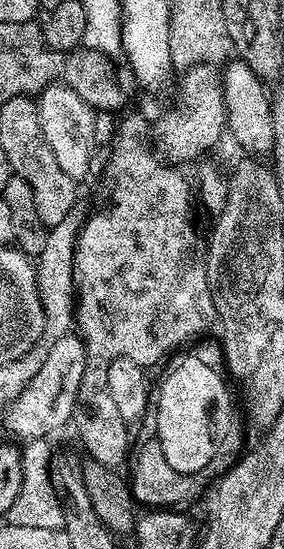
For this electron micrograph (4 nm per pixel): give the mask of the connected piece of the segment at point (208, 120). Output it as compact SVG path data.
M203 63L187 68L181 75L184 76L180 79L180 107L184 112L181 115L164 115L154 123L154 139L159 154L176 165L184 165L180 163L214 146L228 125L221 72L213 64Z

